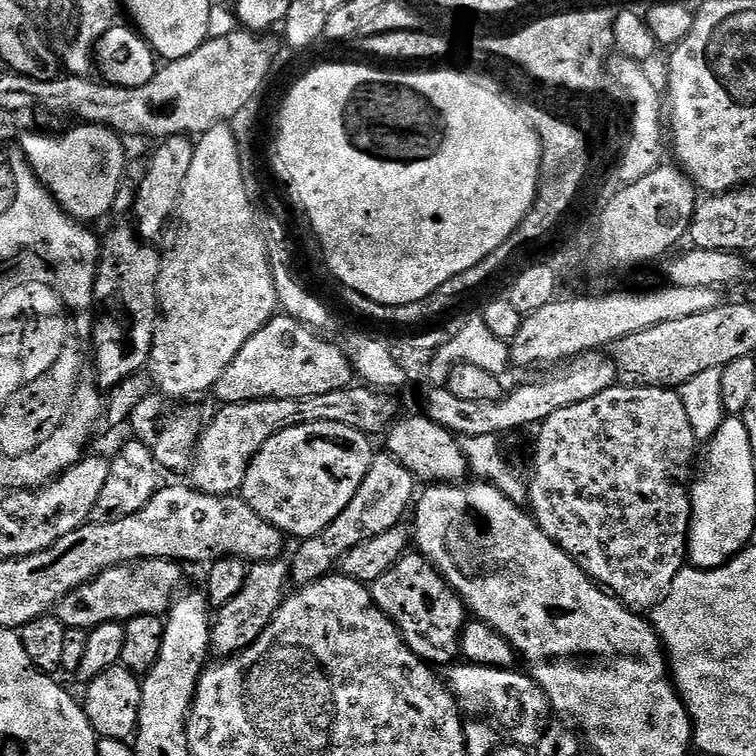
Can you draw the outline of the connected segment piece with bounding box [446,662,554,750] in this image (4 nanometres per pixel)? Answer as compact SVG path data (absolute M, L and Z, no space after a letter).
M460 662L447 669L446 683L465 709L473 708L474 711L480 712L485 704L489 714L493 716L491 719L501 729L504 727L508 731L508 736L512 739L509 741L528 750L539 744L544 733L548 731L553 723L554 709L552 703L548 701L548 695L536 685L531 675L524 673L523 676L516 671L506 668L485 668L482 664Z

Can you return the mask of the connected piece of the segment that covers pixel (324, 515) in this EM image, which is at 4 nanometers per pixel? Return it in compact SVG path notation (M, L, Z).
M314 422L280 432L256 456L242 489L243 499L266 522L289 537L317 536L337 520L372 469L373 441L338 422Z

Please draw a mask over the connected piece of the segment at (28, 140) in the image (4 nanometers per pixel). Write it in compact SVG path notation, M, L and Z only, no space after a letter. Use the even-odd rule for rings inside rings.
M103 124L76 127L80 128L65 136L39 136L32 132L19 141L18 148L32 167L32 175L51 193L56 203L73 220L92 222L88 220L96 220L111 210L120 192L120 183L124 180L125 141Z

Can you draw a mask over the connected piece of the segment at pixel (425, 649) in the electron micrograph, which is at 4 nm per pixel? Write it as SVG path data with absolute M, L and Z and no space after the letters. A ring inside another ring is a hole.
M404 554L384 577L372 582L372 597L394 621L415 656L433 666L448 666L461 655L460 637L466 623L466 604L437 565L423 555L415 555Z

